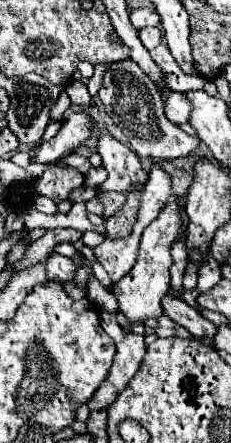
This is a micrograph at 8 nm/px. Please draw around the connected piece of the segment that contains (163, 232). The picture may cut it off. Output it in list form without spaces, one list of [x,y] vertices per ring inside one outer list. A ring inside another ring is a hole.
[[[168,203],[162,213],[158,215],[156,221],[152,221],[146,227],[146,233],[142,235],[142,245],[140,245],[140,255],[136,265],[122,277],[122,281],[116,281],[112,287],[112,293],[118,301],[118,311],[130,321],[130,323],[144,323],[146,319],[154,317],[158,319],[162,315],[162,305],[160,297],[162,293],[168,293],[170,289],[170,247],[176,241],[180,233],[180,207],[178,203]]]

